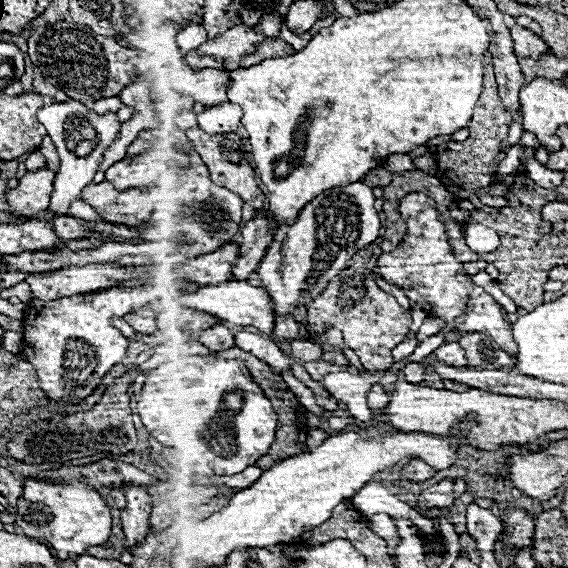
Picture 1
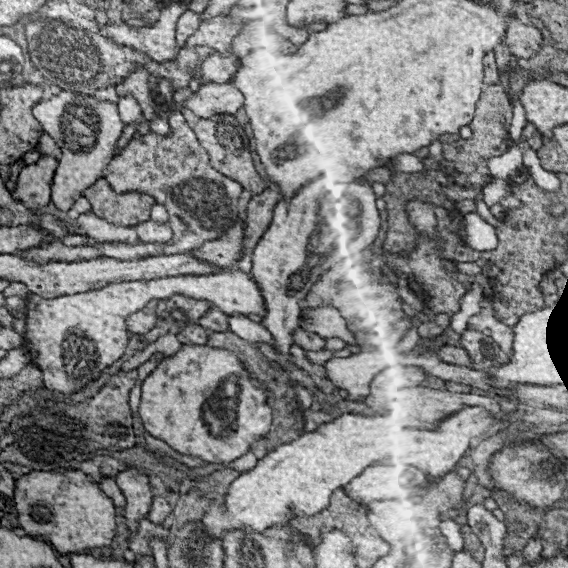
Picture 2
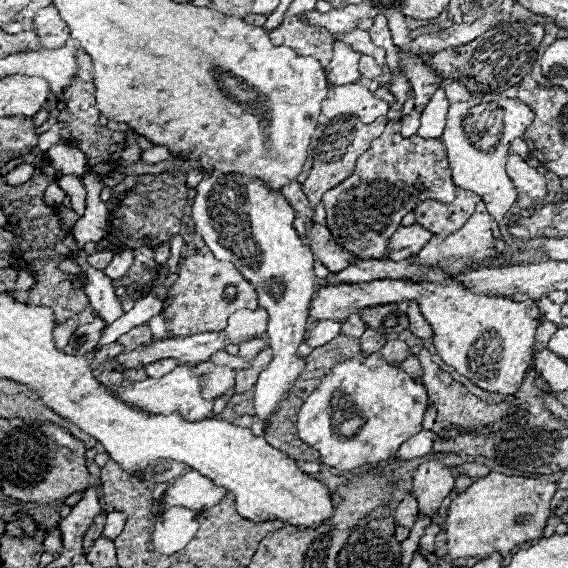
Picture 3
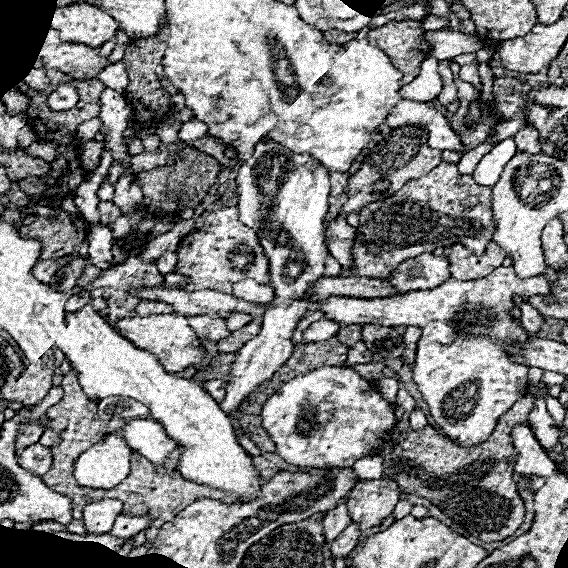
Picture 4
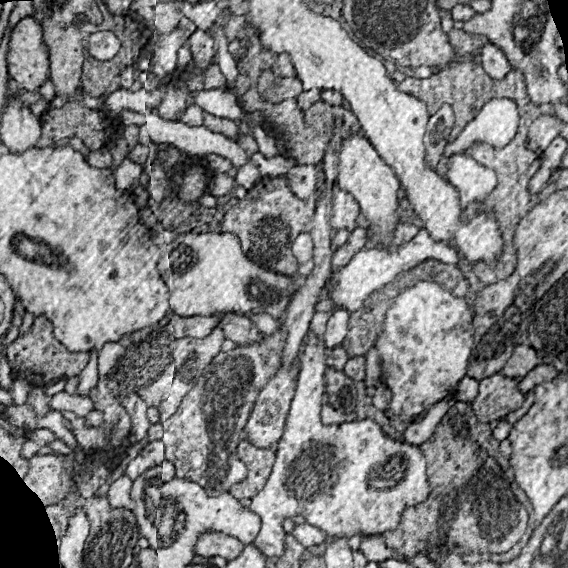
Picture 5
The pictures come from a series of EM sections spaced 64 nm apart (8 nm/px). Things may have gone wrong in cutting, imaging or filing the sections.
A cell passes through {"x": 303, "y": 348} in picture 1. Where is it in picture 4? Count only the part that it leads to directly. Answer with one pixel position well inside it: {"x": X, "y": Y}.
{"x": 237, "y": 320}

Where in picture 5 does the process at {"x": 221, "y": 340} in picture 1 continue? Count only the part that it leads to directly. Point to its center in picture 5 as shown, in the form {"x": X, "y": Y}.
{"x": 338, "y": 359}

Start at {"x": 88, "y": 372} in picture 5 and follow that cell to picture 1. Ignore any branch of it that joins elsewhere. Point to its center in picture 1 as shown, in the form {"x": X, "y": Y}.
{"x": 208, "y": 86}

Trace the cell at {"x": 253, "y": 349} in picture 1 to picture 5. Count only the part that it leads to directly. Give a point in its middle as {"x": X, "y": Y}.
{"x": 335, "y": 335}

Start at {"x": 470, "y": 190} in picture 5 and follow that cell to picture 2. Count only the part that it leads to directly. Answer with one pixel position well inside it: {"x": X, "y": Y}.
{"x": 376, "y": 483}

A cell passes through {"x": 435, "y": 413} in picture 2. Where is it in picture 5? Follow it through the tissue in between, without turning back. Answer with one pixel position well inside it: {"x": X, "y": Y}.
{"x": 363, "y": 173}

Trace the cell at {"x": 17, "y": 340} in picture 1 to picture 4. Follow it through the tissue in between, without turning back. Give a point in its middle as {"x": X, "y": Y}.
{"x": 543, "y": 426}

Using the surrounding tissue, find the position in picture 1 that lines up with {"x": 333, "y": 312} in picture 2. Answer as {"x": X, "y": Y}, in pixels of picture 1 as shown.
{"x": 335, "y": 325}

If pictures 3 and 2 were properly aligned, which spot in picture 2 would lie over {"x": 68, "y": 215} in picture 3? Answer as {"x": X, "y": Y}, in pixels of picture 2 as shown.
{"x": 501, "y": 222}

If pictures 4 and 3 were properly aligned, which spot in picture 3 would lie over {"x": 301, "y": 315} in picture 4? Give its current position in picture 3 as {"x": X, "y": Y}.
{"x": 304, "y": 322}

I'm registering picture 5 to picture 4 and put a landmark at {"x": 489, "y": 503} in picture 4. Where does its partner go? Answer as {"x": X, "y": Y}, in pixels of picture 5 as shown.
{"x": 491, "y": 511}

